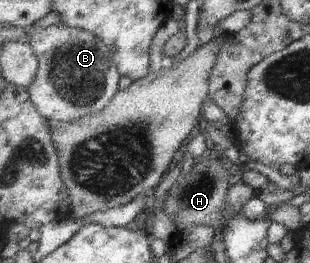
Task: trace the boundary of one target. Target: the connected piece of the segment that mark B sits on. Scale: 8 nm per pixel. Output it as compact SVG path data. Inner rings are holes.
M61 24L27 28L30 45L39 59L39 70L29 86L33 104L49 120L77 123L89 115L105 111L120 91L121 75L110 48L92 32Z

